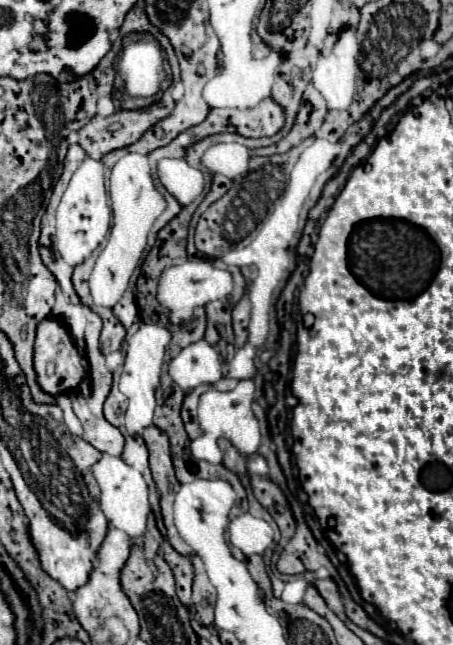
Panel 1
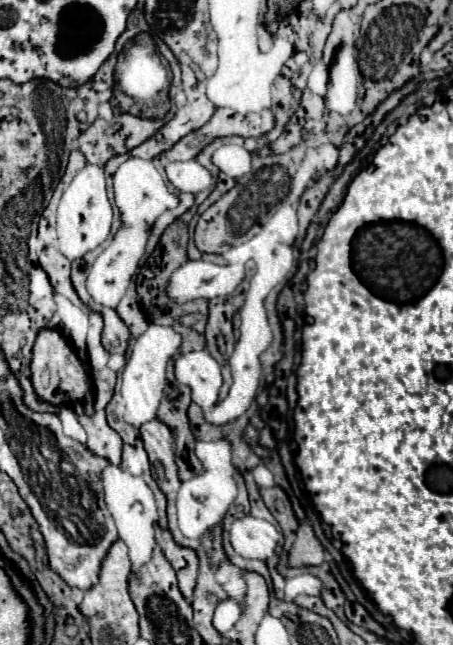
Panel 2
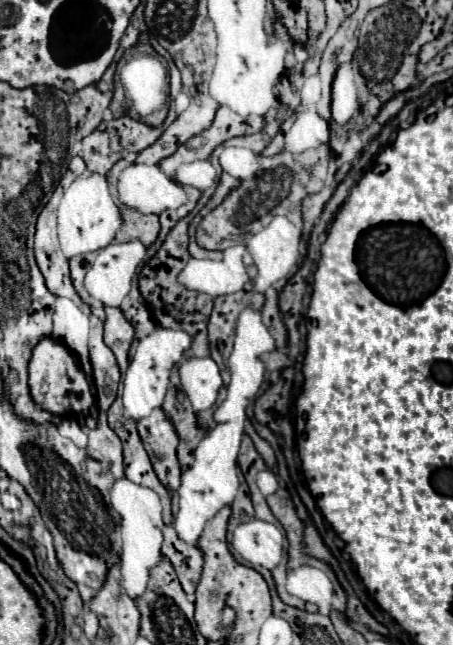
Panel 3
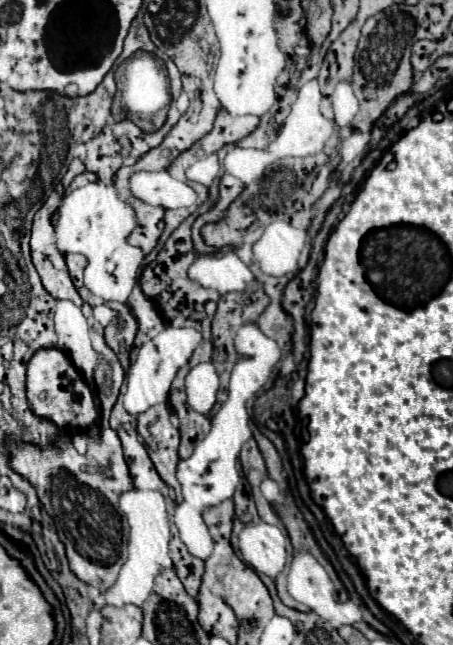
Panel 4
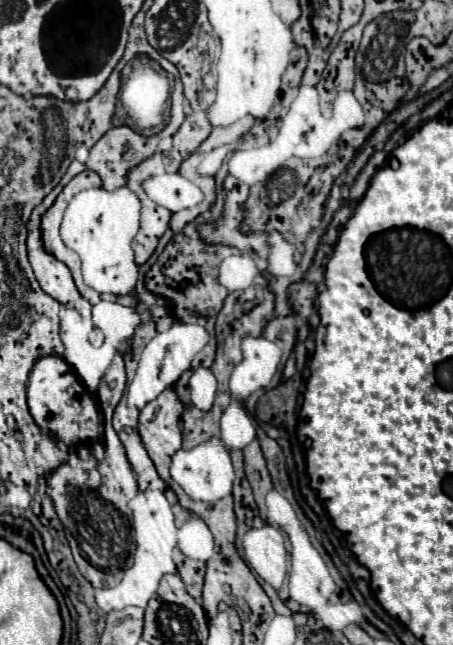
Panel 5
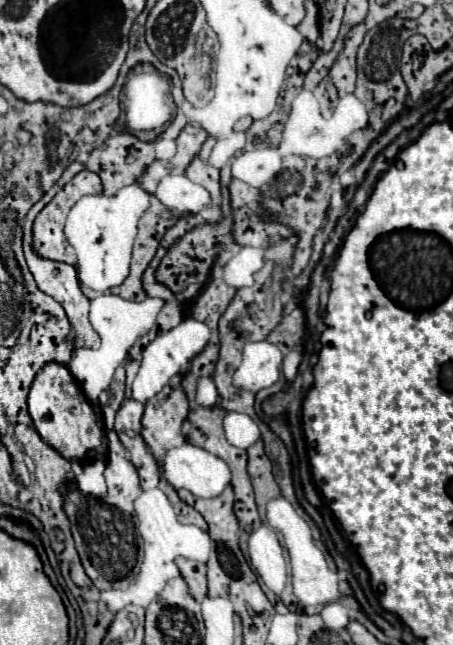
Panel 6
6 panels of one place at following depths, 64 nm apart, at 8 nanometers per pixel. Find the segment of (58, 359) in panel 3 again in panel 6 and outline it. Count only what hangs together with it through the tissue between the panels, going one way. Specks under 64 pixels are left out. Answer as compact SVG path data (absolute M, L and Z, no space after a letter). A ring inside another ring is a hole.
M48 362L34 376L28 392L28 410L34 426L44 442L58 450L68 460L92 460L96 456L104 458L102 428L94 416L92 404L88 402L84 390L78 386L70 370L58 362Z

